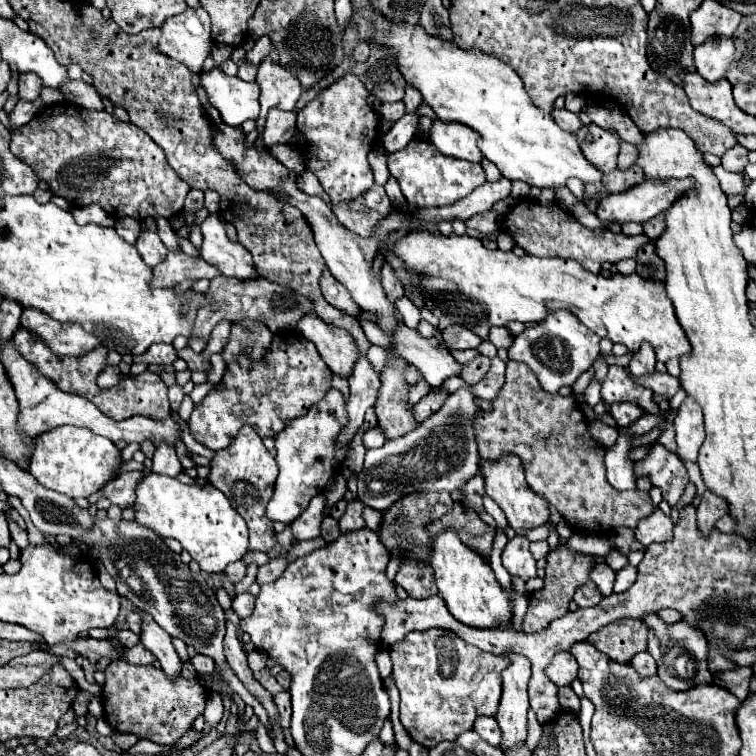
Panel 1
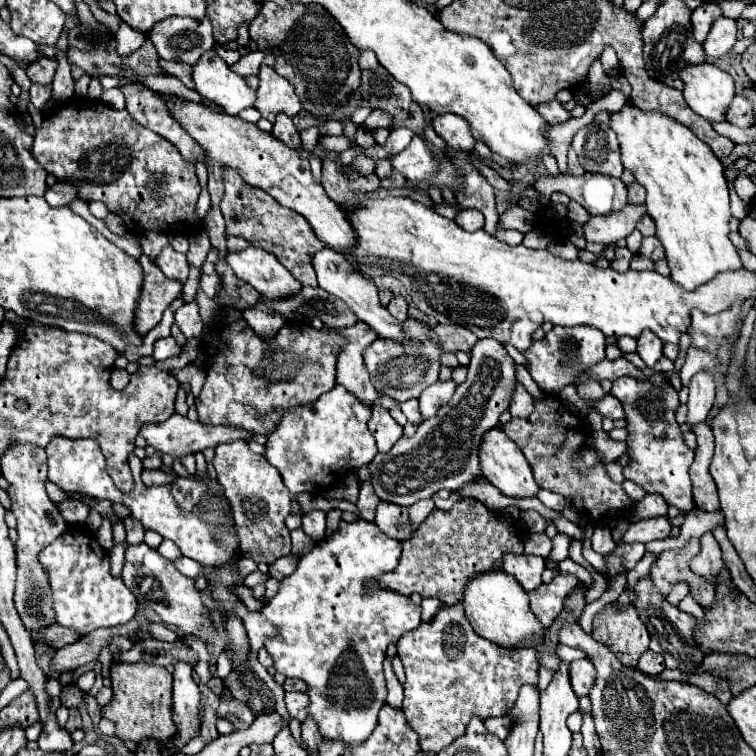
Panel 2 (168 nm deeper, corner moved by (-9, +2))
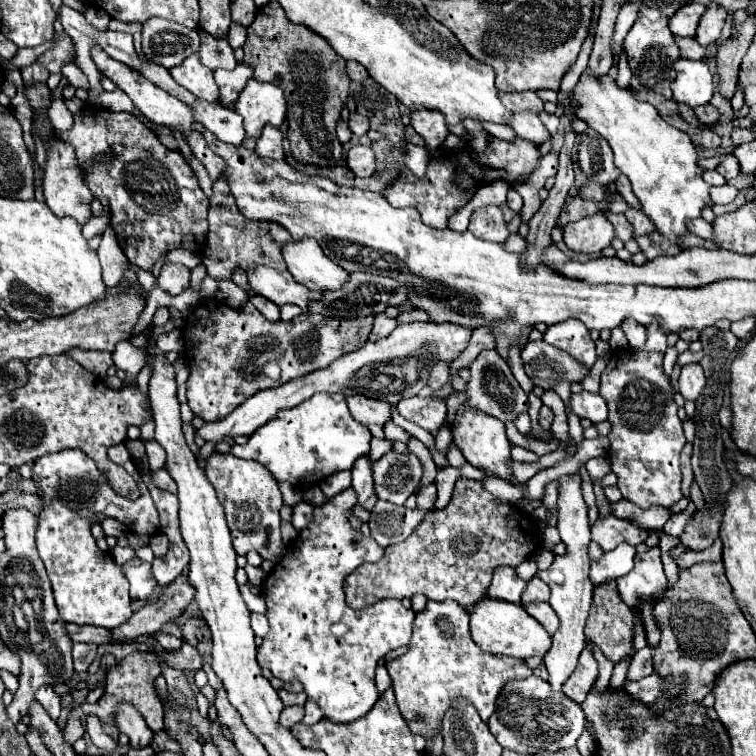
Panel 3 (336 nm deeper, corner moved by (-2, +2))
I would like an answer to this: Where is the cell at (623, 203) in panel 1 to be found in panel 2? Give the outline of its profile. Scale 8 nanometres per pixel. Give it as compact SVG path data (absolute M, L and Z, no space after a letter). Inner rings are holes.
M627 204L619 212L611 212L605 216L591 216L591 220L583 228L585 238L587 242L597 242L603 246L627 238L635 230L635 224L645 214L647 214L645 204L637 204L637 206Z

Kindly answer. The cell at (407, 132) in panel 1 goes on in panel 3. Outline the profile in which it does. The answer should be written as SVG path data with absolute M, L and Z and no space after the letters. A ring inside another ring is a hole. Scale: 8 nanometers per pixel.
M352 146L348 150L346 166L354 176L360 176L360 178L372 176L376 170L374 162L376 160L374 160L374 152L370 150L370 146Z

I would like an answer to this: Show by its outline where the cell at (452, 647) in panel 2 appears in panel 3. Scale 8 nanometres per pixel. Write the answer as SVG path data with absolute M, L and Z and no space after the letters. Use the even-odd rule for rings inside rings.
M428 600L426 608L414 618L410 650L404 656L386 662L386 668L402 716L408 720L410 730L422 734L426 740L442 728L442 716L450 708L454 696L466 696L478 708L482 720L488 720L502 686L508 680L528 678L532 674L518 658L482 652L474 640L470 640L468 612L454 600Z

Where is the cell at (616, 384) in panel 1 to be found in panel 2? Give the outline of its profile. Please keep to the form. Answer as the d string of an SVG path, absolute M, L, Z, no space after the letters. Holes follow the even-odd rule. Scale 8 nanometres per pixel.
M621 376L613 382L611 394L621 400L623 410L627 414L627 430L629 430L629 450L631 464L623 468L623 474L627 480L633 480L641 488L645 488L649 494L661 494L667 504L677 506L679 510L693 510L693 498L691 498L691 480L689 480L689 468L693 464L693 450L683 442L681 428L675 420L675 410L679 408L679 398L675 392L673 398L673 386L671 384L653 384L649 380L635 380L629 376ZM653 392L661 392L659 398L645 398Z

